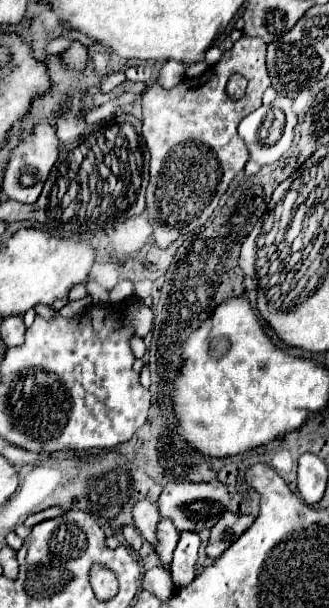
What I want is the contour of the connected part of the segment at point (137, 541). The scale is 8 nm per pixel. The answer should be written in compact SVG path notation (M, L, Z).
M125 525L125 527L123 527L123 537L125 537L125 541L127 541L129 547L133 547L135 551L141 549L143 539L141 539L139 529L135 529L135 525Z

